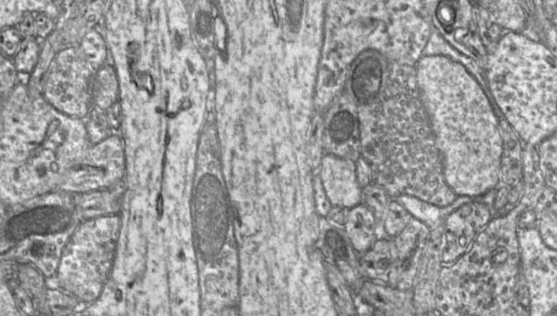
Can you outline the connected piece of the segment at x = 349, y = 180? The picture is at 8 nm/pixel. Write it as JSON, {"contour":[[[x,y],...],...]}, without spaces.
{"contour":[[[325,153],[318,174],[332,206],[351,209],[363,202],[353,161]]]}

